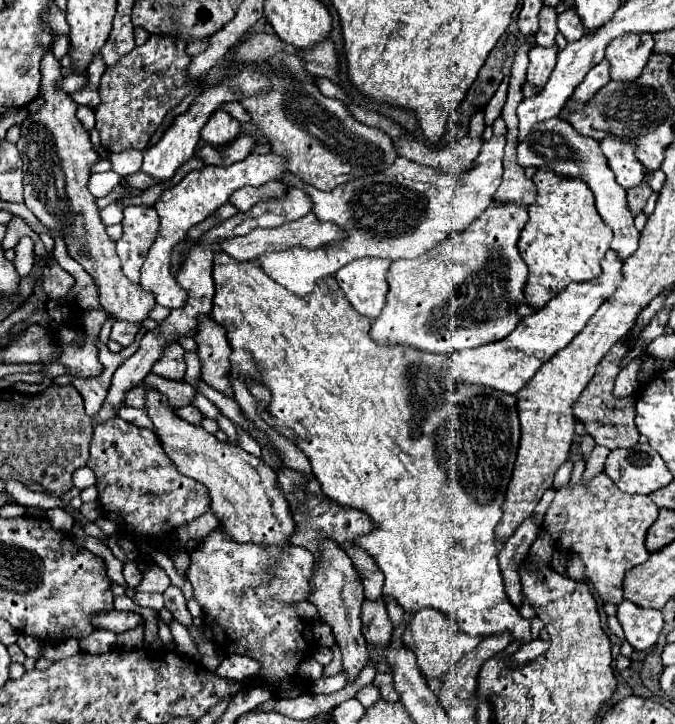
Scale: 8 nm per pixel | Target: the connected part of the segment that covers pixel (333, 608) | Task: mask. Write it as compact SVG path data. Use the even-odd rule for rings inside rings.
M331 540L321 542L321 554L323 560L319 568L315 568L315 576L311 580L313 594L311 594L311 604L317 606L321 620L331 626L333 636L337 638L337 644L341 646L343 654L343 670L347 672L347 682L353 684L359 676L359 672L367 666L369 662L369 652L367 652L367 642L363 640L361 634L361 602L363 598L363 586L357 578L357 572L351 564L351 558Z

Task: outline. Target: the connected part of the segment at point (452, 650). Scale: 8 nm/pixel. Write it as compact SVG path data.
M419 610L413 620L409 622L405 634L403 634L403 642L405 644L415 644L415 656L417 656L417 662L419 662L419 668L423 670L423 674L429 678L429 676L435 676L435 678L445 678L447 672L451 670L451 666L455 662L459 662L467 652L471 652L479 642L481 638L479 636L469 636L465 632L459 630L457 622L439 612L439 610Z

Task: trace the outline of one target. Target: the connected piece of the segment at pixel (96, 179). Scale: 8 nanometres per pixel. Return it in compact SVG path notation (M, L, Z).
M113 170L103 172L103 174L93 174L89 178L89 192L95 198L101 198L101 196L107 196L115 186L119 186L119 182L121 182L121 176Z

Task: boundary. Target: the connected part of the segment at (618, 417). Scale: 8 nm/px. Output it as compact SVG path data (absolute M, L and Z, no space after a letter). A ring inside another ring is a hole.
M617 342L605 356L603 360L599 362L597 370L595 370L595 376L591 378L591 382L587 384L587 388L581 392L581 396L577 398L577 402L573 404L575 406L575 418L581 420L583 424L585 422L597 422L601 426L585 426L587 434L591 434L595 438L595 442L599 446L607 446L609 450L615 450L615 448L631 448L637 444L637 438L639 438L639 432L635 428L635 398L633 396L627 396L627 398L617 398L613 394L613 386L615 386L615 378L621 370L621 360L623 356L629 352L629 346L623 346L623 342Z

